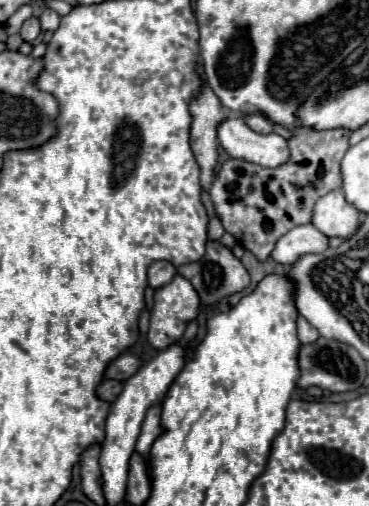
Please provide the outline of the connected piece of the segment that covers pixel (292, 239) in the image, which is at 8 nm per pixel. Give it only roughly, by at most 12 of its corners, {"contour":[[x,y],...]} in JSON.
{"contour":[[312,223],[282,235],[272,259],[290,265],[304,253],[328,249]]}

